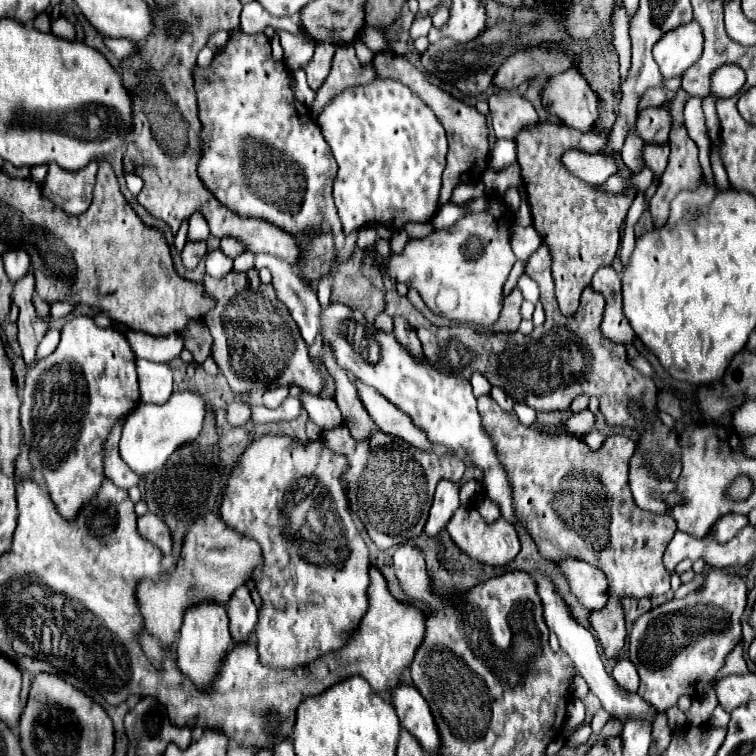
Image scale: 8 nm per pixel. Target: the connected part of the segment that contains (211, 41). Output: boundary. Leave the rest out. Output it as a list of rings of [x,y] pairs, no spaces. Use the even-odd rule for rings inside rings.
[[[218,31],[209,37],[206,45],[214,52],[217,52],[225,46],[226,42],[227,32]]]

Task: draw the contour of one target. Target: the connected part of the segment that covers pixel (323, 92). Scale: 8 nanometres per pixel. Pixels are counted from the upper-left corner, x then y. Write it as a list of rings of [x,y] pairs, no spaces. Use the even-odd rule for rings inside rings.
[[[350,44],[336,46],[330,76],[326,78],[326,82],[322,84],[322,88],[318,90],[318,94],[310,106],[314,122],[316,122],[316,116],[320,114],[320,110],[324,110],[324,104],[328,104],[328,100],[332,100],[332,96],[336,96],[336,92],[340,92],[344,88],[352,88],[356,84],[370,84],[374,80],[372,64],[362,66],[354,54],[348,54],[348,50],[354,52],[354,48]]]

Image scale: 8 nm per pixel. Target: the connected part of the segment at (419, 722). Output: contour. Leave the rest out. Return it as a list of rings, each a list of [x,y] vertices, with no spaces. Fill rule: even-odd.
[[[398,684],[392,690],[392,706],[400,718],[400,724],[418,738],[424,752],[430,754],[440,748],[440,734],[434,724],[432,712],[414,686]]]

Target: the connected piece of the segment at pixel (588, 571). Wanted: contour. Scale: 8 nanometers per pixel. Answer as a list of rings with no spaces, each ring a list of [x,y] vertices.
[[[566,558],[560,564],[562,574],[568,578],[570,584],[570,592],[590,610],[600,610],[606,606],[608,602],[608,578],[604,576],[604,572],[600,572],[598,568],[582,562],[582,560],[574,560],[574,558]]]

